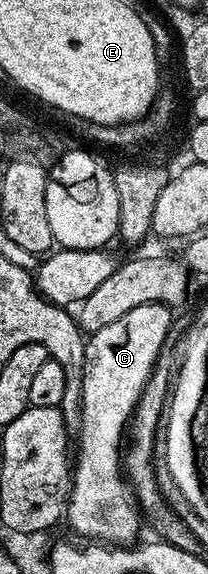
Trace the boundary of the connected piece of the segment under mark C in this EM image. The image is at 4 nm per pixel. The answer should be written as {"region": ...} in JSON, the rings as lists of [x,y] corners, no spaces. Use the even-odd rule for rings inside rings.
{"region":[[[145,303],[145,307],[133,307],[133,311],[125,311],[121,319],[109,323],[109,327],[101,327],[101,331],[86,338],[83,406],[81,423],[77,430],[79,454],[76,457],[74,454],[73,457],[71,499],[67,502],[65,514],[66,524],[71,524],[83,536],[80,538],[110,543],[115,547],[126,546],[138,538],[135,536],[139,533],[141,513],[136,502],[129,496],[129,486],[121,468],[121,450],[125,445],[125,430],[135,412],[135,404],[138,403],[141,391],[153,371],[157,355],[163,350],[163,340],[171,330],[172,320],[173,313],[168,306],[161,303]]]}

